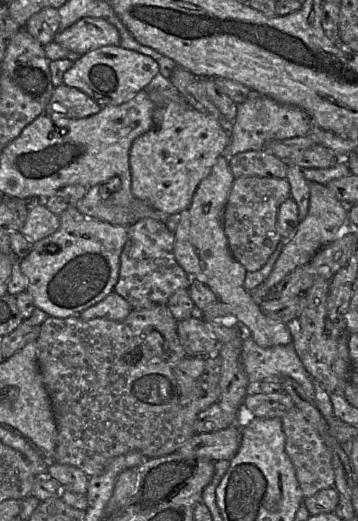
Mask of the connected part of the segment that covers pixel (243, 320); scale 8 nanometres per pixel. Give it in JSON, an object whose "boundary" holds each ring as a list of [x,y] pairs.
{"boundary":[[[219,156],[210,173],[198,185],[188,208],[179,213],[175,231],[174,256],[181,268],[191,277],[206,284],[217,296],[218,301],[230,307],[231,319],[245,327],[253,340],[268,348],[292,343],[286,323],[266,317],[250,291],[244,287],[246,269],[232,256],[224,232],[225,206],[235,180],[228,158]]]}

